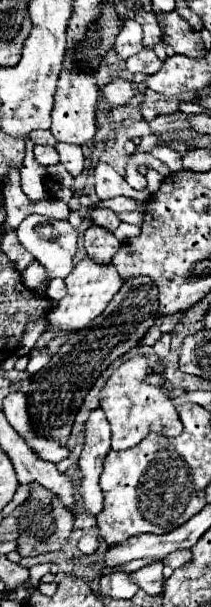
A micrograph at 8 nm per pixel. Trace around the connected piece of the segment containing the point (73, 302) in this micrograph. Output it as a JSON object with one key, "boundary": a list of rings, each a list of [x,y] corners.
{"boundary":[[[87,257],[75,265],[69,277],[65,277],[65,285],[67,285],[67,297],[59,301],[53,313],[45,315],[45,323],[47,323],[47,329],[53,329],[57,333],[75,333],[85,329],[89,321],[97,319],[105,311],[111,297],[115,297],[115,293],[119,293],[121,289],[121,277],[117,269],[113,269],[113,265],[99,265]]]}

